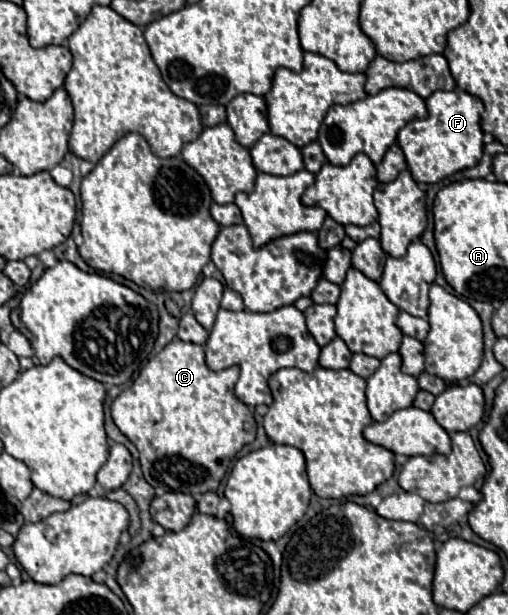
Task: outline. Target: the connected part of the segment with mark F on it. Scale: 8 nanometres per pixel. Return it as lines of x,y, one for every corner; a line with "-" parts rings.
460,89
438,90
425,100
425,104
427,118
407,122
397,134
397,144
405,154
413,180
419,184
435,184
457,170
473,168
483,156
483,130
479,126
483,104

